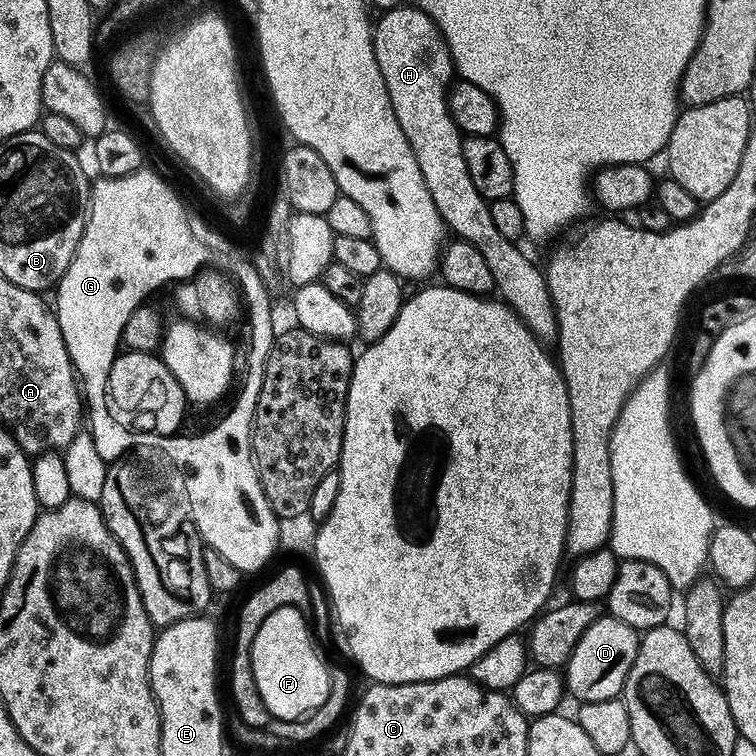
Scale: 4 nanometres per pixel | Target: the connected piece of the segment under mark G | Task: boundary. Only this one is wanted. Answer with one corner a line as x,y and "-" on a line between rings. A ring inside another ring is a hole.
141,170
125,176
105,176
97,181
90,188
88,221
78,242
78,250
55,289
54,311
62,330
62,342
66,342
77,377
81,380
88,376
88,384
100,392
100,384
107,384
111,364
121,351
123,327
131,312
149,299
147,296
152,288
191,280
205,266
200,262
200,244
192,240
188,224
184,224
184,213
188,211
185,202
172,193
171,186
160,180
158,173

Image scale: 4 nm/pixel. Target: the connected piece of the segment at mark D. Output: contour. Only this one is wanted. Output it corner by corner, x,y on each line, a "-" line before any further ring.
607,614
593,622
588,630
578,638
578,644
570,654
562,675
566,692
580,704
590,702
606,702
615,700
624,691
624,680
630,674
630,666
634,666
641,633
626,626
626,622
618,622
618,618

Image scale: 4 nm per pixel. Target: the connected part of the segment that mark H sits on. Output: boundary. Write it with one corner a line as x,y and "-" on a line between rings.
389,7
380,21
372,24
372,45
374,58
378,62
378,70
382,70
382,82
386,82
386,94
390,94
390,106
394,106
394,118
398,118
398,126
402,126
402,134
406,134
406,142
410,142
410,150
414,150
414,162
418,162
418,170
422,170
422,182
426,182
426,190
430,190
430,198
434,198
434,206
438,206
438,214
444,219
445,229
453,237
470,242
482,258
486,258
486,266
490,266
490,274
494,274
495,291
516,316
534,334
534,338
545,346
556,342
556,308
548,293
547,275
531,260
524,256
519,243
502,238
501,232
494,227
490,219
489,201
478,194
470,174
466,171
466,160
462,158
464,141
460,128
448,109
448,89
454,80
452,55
446,46
444,36
435,22
422,9

